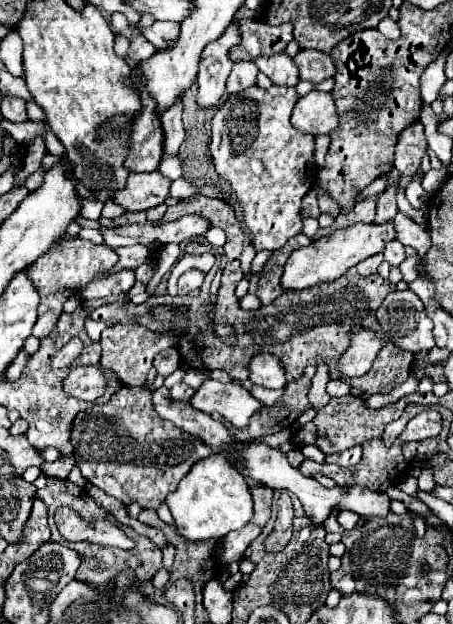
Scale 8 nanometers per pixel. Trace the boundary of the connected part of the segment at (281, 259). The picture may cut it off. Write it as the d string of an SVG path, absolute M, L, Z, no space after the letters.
M296 236L290 238L286 242L286 246L282 246L280 250L274 250L272 256L268 258L268 262L264 264L264 268L258 274L252 274L250 278L250 292L256 294L260 298L262 304L270 304L274 298L278 298L278 290L280 290L280 276L282 276L282 268L286 264L286 258L300 248L302 244L310 244L310 240L306 236Z

